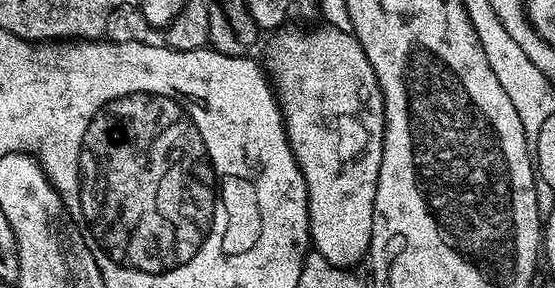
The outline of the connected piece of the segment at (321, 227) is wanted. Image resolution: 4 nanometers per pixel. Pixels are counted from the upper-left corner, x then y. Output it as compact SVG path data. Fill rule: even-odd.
M321 25L316 31L306 35L303 31L287 31L279 29L270 36L271 44L267 47L266 70L269 72L270 82L278 98L283 112L283 123L287 128L287 140L291 142L291 152L299 162L305 183L307 185L307 227L311 231L311 243L314 250L325 257L325 260L339 268L351 269L354 263L368 258L373 237L373 221L375 220L375 198L377 197L377 177L381 173L381 157L383 156L383 135L387 131L387 114L383 104L383 90L379 84L377 73L373 73L373 65L369 57L365 57L365 49L361 49L358 39L351 31L342 31L333 26Z

